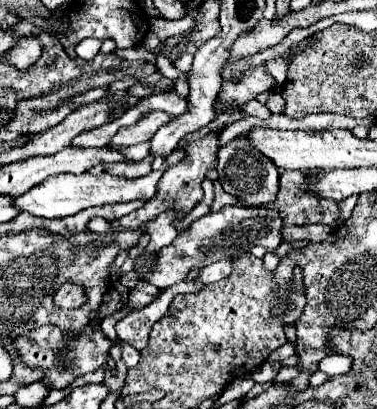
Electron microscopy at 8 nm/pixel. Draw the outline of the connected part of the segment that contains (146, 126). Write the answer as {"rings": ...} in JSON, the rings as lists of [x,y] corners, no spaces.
{"rings":[[[153,111],[151,115],[139,119],[135,125],[131,127],[121,127],[113,137],[111,137],[111,145],[137,145],[145,139],[151,139],[155,135],[155,129],[159,129],[159,125],[167,123],[171,117],[163,111]]]}

